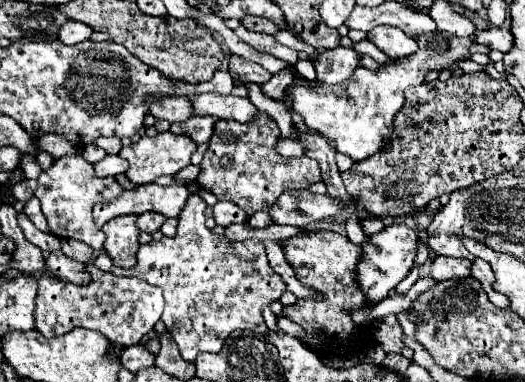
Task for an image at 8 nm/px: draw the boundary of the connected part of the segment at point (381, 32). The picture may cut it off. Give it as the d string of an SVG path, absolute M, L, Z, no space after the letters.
M377 26L367 34L367 38L375 46L379 46L391 60L413 56L413 52L417 52L417 42L393 26Z

